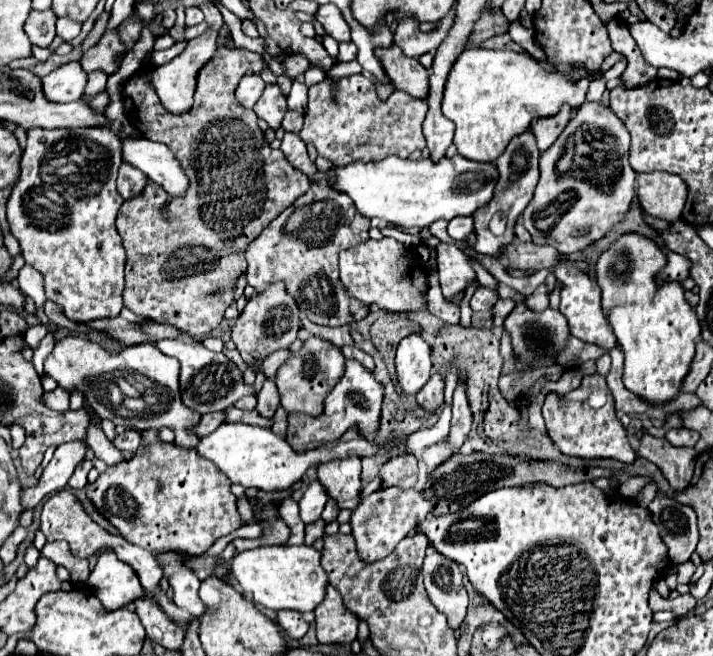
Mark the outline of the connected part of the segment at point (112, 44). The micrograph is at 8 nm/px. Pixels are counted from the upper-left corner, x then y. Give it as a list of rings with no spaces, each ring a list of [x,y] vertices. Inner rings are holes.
[[[110,30],[100,38],[100,42],[96,46],[92,46],[90,50],[84,52],[80,64],[82,64],[82,68],[86,68],[86,72],[102,68],[106,74],[112,74],[116,70],[114,58],[120,52],[126,52],[126,48],[120,44],[120,38],[116,36],[116,30]]]

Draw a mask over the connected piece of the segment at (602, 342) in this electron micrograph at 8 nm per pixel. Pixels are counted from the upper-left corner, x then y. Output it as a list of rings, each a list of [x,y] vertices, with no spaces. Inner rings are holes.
[[[560,262],[560,266],[556,266],[556,278],[562,284],[560,312],[566,316],[572,336],[580,338],[582,342],[598,344],[606,350],[614,348],[616,338],[614,338],[614,332],[610,332],[610,324],[606,324],[606,316],[604,316],[602,306],[600,306],[600,288],[598,288],[598,284],[594,284],[594,280],[588,274],[584,274],[580,268],[576,268],[568,262]]]

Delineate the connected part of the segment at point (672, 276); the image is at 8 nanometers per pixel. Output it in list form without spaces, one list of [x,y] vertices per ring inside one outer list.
[[[666,250],[666,256],[668,256],[668,266],[658,274],[658,282],[662,280],[676,280],[676,282],[684,282],[686,278],[690,278],[690,260],[678,252],[670,252]]]

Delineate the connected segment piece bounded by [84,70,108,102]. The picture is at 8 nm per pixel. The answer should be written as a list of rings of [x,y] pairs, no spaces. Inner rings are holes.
[[[94,72],[88,76],[88,84],[86,84],[86,92],[84,92],[84,102],[88,102],[90,96],[94,96],[94,92],[102,92],[106,88],[106,80],[108,76],[104,72]]]

